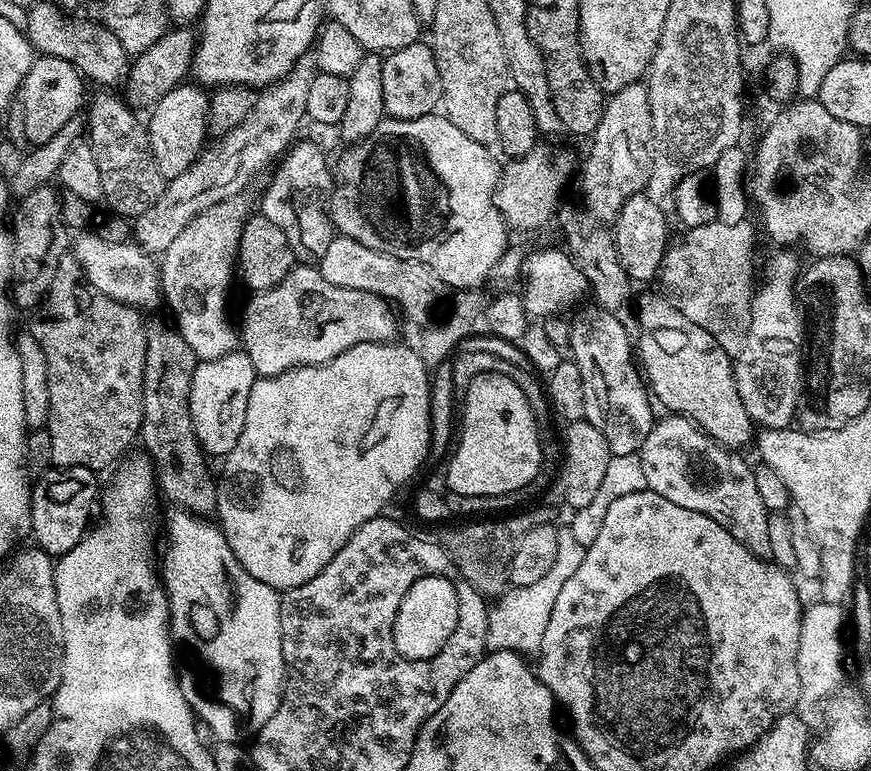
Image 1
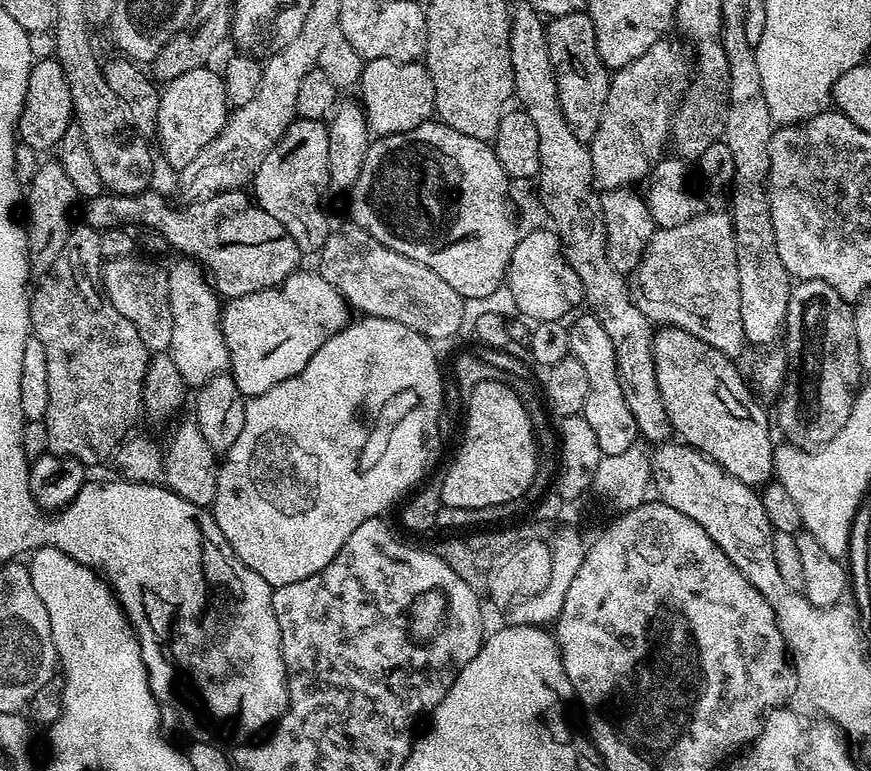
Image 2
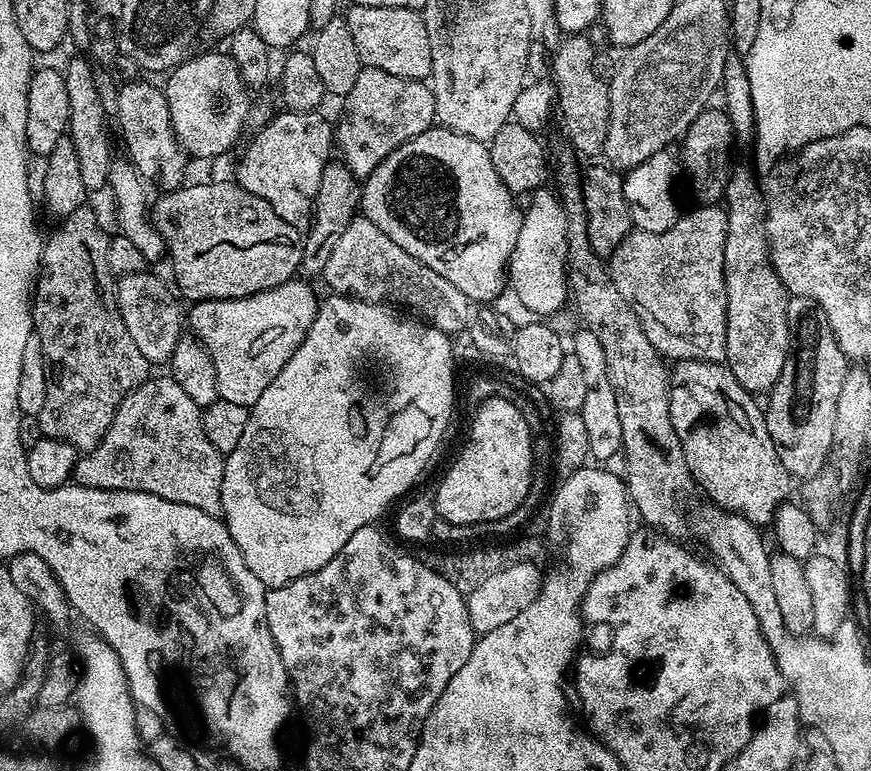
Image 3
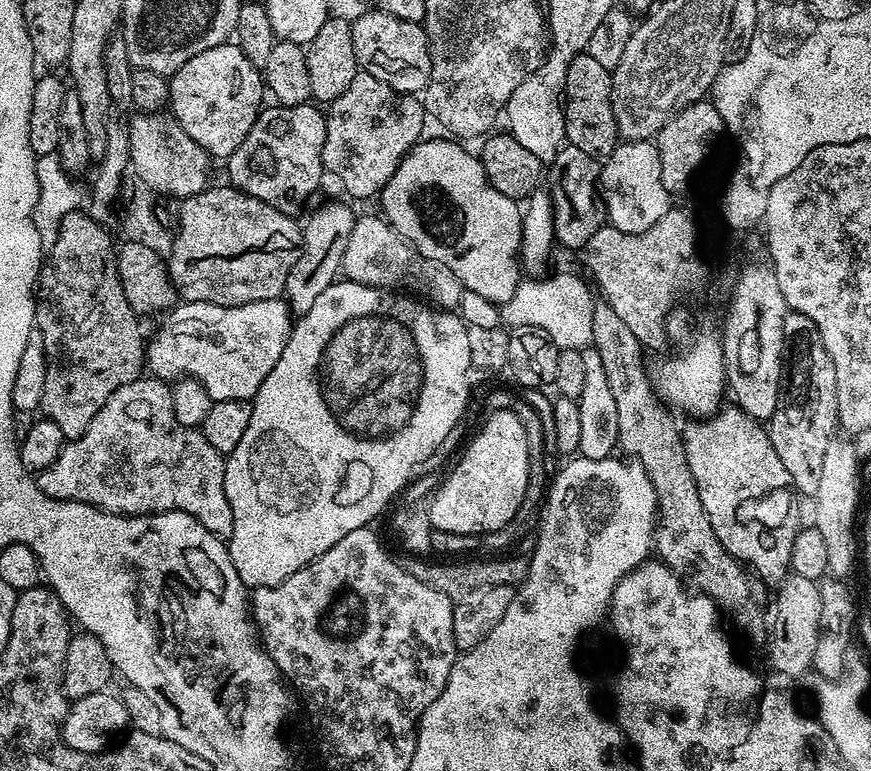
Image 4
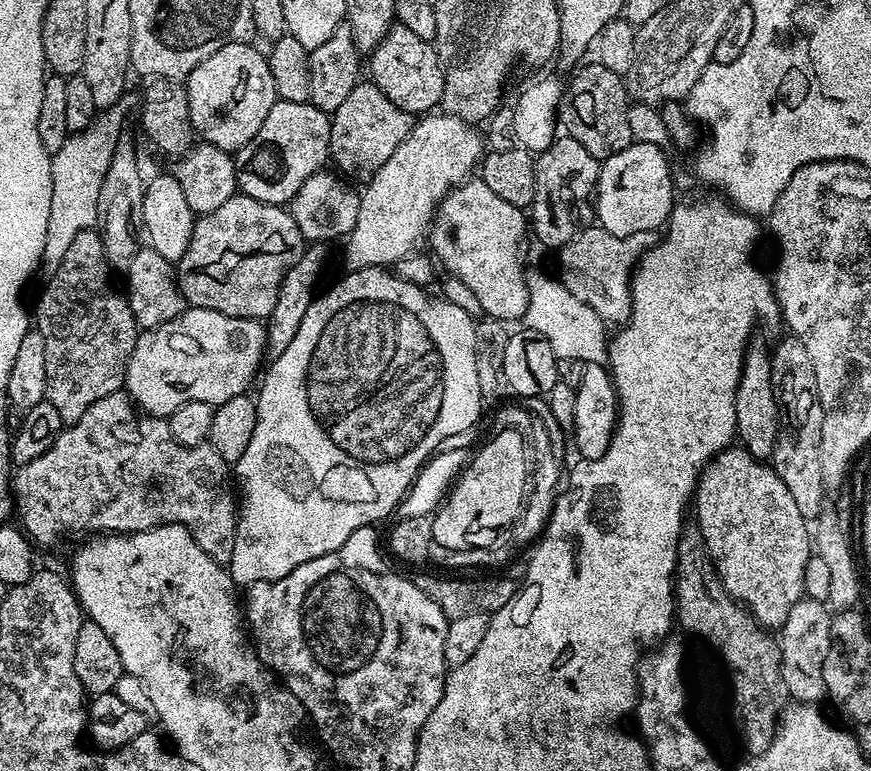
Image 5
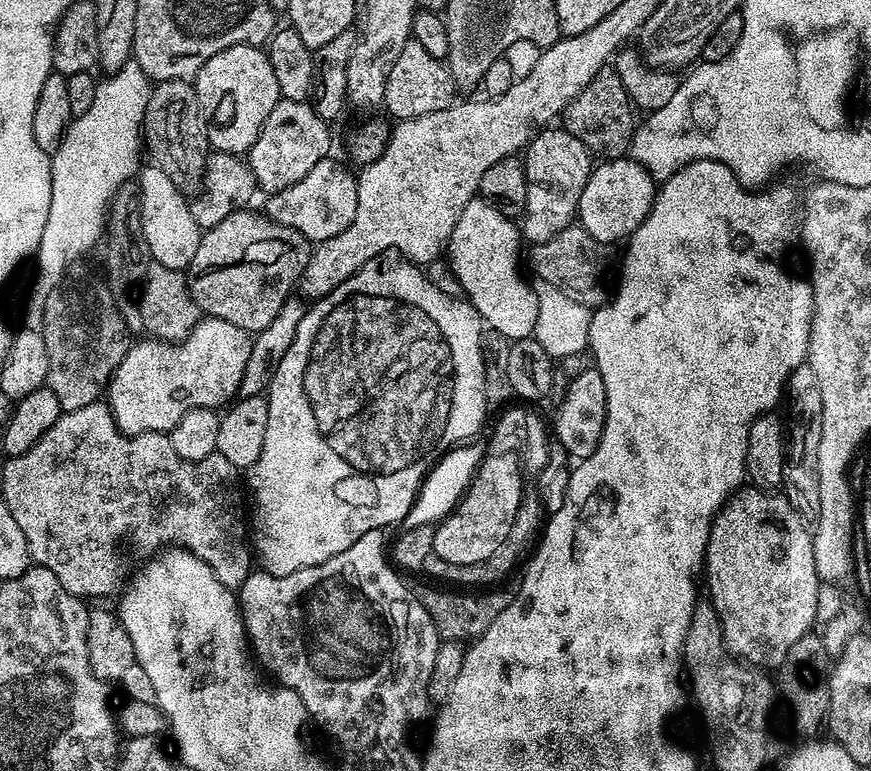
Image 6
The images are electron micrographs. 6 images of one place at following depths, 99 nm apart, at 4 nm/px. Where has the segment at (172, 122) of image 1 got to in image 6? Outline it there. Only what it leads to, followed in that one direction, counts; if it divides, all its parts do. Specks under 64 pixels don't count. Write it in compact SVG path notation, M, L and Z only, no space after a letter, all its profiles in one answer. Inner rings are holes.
M235 44L210 58L194 77L208 143L217 152L246 154L254 146L270 110L281 100L268 53L255 44Z

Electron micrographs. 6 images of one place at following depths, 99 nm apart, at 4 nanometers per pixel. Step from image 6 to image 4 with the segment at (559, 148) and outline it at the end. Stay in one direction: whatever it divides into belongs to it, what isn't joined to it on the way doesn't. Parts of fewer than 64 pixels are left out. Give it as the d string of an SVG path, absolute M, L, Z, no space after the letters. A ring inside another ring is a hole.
M565 146L550 165L551 171L560 172L560 192L553 191L552 206L555 212L553 230L555 243L564 248L583 249L594 238L598 229L605 227L608 208L602 195L602 164L597 157L582 154L582 150Z

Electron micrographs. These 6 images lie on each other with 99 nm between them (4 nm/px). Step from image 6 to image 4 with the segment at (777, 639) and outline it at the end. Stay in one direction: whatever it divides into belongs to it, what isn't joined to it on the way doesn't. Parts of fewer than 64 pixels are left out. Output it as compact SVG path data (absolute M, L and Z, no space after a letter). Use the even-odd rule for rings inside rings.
M737 406L721 407L711 416L696 418L688 423L692 424L685 423L682 428L686 462L690 466L690 474L694 474L698 498L702 498L702 510L706 510L710 526L714 526L718 542L722 542L724 549L741 564L751 571L753 568L766 583L779 585L790 572L791 551L802 521L792 479L786 466L782 466L782 458L778 458L778 450L774 450L761 421L750 418Z

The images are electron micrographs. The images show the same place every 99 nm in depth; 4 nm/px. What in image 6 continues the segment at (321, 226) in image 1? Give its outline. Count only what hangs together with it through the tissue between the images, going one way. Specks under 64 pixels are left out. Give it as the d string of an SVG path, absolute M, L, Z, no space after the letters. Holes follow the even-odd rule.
M281 98L274 110L270 110L270 118L266 118L254 146L246 153L257 189L261 193L271 194L301 182L319 159L332 152L332 136L328 133L328 128L329 121L322 119L311 103L290 102Z

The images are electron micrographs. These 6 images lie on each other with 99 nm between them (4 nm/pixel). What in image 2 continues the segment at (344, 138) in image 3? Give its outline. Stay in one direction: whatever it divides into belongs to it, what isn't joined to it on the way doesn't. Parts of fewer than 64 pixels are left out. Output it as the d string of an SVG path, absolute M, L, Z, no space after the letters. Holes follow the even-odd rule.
M390 58L369 60L360 76L359 92L369 131L378 136L412 130L427 123L435 113L434 82L427 65L421 61L402 63Z

